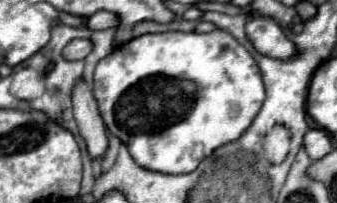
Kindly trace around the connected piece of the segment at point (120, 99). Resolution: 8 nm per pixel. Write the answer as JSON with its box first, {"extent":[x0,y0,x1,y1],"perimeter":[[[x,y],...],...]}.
{"extent":[93,29,265,173],"perimeter":[[[215,29],[211,33],[167,31],[167,33],[153,33],[153,35],[135,37],[127,43],[123,43],[121,47],[115,47],[113,53],[97,65],[95,81],[93,81],[93,93],[95,93],[95,99],[99,103],[101,117],[103,117],[105,125],[109,127],[109,131],[113,135],[117,135],[127,145],[129,153],[133,155],[133,159],[141,167],[153,169],[153,171],[159,171],[159,173],[191,173],[193,169],[197,169],[199,163],[203,159],[207,159],[217,147],[237,141],[237,137],[241,137],[241,133],[245,133],[245,129],[249,129],[249,125],[253,123],[253,117],[257,117],[257,113],[263,105],[263,99],[265,99],[265,87],[263,87],[261,73],[259,73],[259,67],[257,67],[255,59],[235,37],[231,37],[227,31],[221,31],[221,29]]]}

